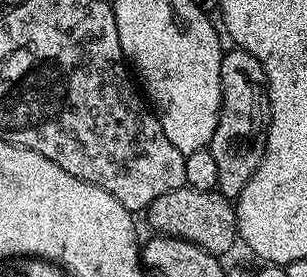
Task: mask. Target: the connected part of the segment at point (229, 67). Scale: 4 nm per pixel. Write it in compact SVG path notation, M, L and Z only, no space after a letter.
M236 46L230 49L221 58L221 109L208 150L211 158L215 158L215 171L219 174L216 191L222 192L228 200L236 201L265 156L270 110L269 87L265 84L259 58Z

